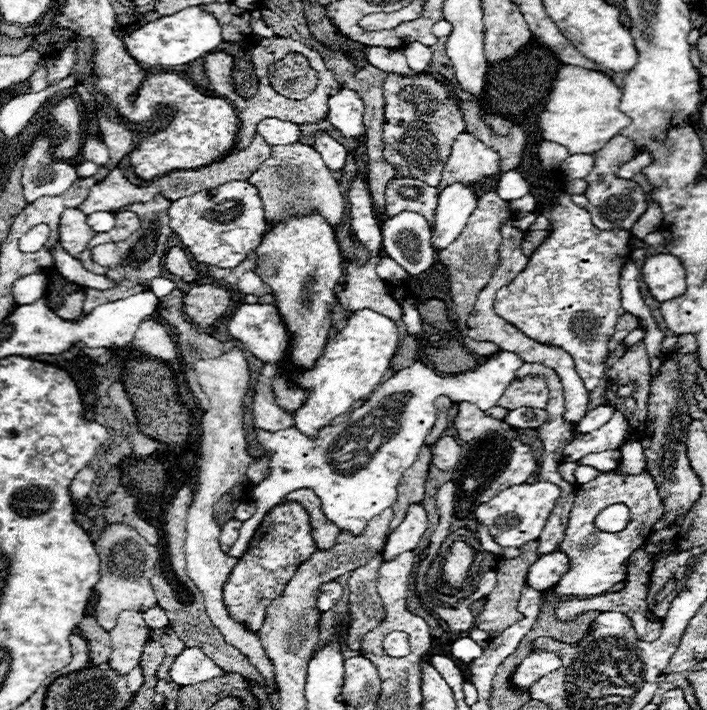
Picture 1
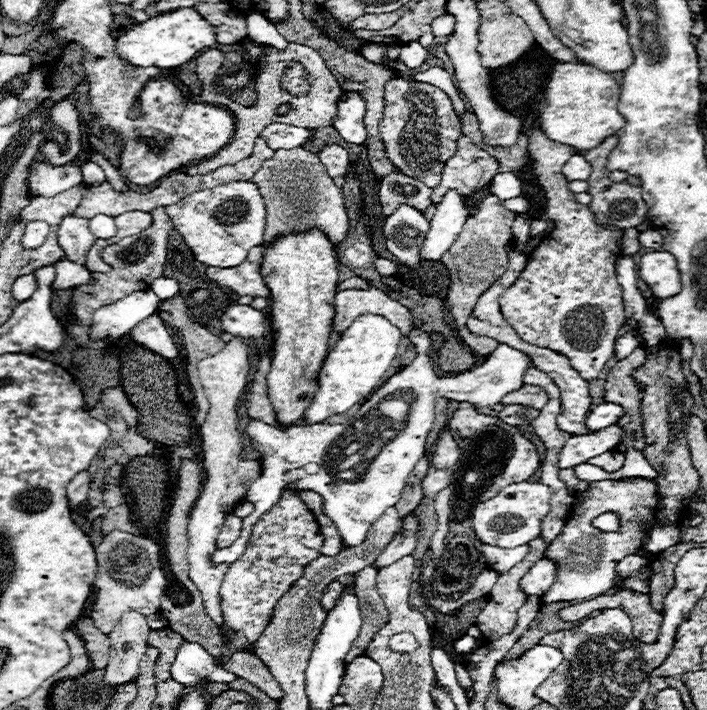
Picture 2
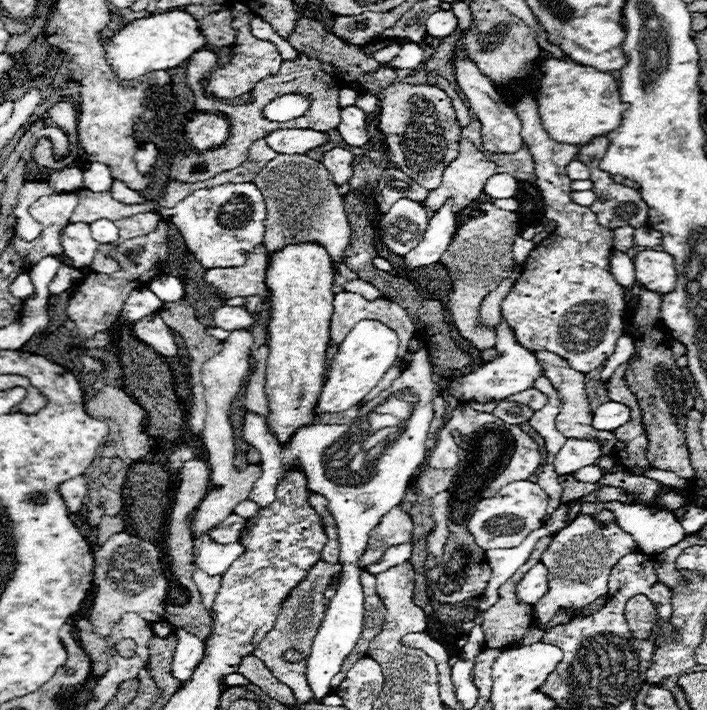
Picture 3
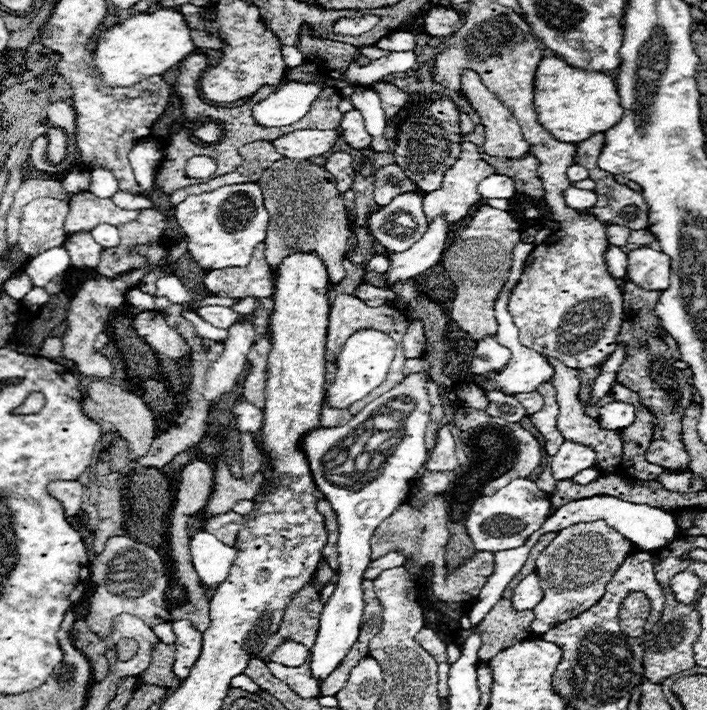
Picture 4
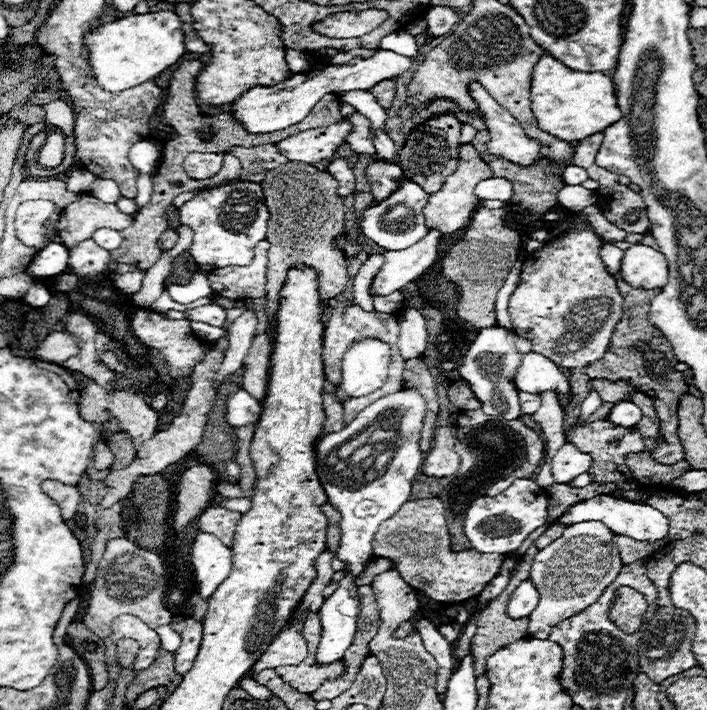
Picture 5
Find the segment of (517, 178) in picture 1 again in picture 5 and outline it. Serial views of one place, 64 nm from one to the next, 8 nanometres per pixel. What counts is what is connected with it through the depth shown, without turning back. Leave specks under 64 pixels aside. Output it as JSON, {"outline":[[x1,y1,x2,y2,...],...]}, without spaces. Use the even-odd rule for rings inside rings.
{"outline":[[486,178,476,186,476,196,480,200,502,200,508,202,512,198,512,182,506,178]]}

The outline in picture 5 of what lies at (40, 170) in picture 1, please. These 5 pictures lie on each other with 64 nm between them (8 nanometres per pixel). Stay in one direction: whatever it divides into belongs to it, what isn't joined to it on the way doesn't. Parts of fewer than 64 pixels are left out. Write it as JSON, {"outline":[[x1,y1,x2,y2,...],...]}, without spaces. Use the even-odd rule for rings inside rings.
{"outline":[[72,170,72,174,66,178,66,188,72,192,88,192,90,184,94,182,94,174,84,170]]}

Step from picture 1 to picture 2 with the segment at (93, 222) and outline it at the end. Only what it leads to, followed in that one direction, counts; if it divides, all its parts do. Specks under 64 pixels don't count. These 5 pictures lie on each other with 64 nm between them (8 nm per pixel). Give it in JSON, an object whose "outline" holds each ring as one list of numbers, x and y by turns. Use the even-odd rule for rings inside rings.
{"outline":[[98,214,98,216,90,218,90,228,92,228,92,234,96,238,110,238,116,234,114,218,106,216,106,214]]}

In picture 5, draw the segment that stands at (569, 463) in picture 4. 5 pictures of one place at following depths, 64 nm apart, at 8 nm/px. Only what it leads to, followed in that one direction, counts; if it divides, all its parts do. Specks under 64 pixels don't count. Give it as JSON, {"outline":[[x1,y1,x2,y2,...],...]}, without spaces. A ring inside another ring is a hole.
{"outline":[[566,442,556,456,552,458,552,476,556,482,572,482,578,474,586,472,592,466,592,456,580,452,574,444]]}

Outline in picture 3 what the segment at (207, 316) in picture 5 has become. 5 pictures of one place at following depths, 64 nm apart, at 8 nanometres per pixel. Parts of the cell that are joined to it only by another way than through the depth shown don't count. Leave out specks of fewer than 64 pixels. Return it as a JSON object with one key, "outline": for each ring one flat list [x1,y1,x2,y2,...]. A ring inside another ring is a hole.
{"outline":[[222,306,214,310,214,322,222,330,250,330,256,324,256,318,252,312,248,312,242,306]]}

